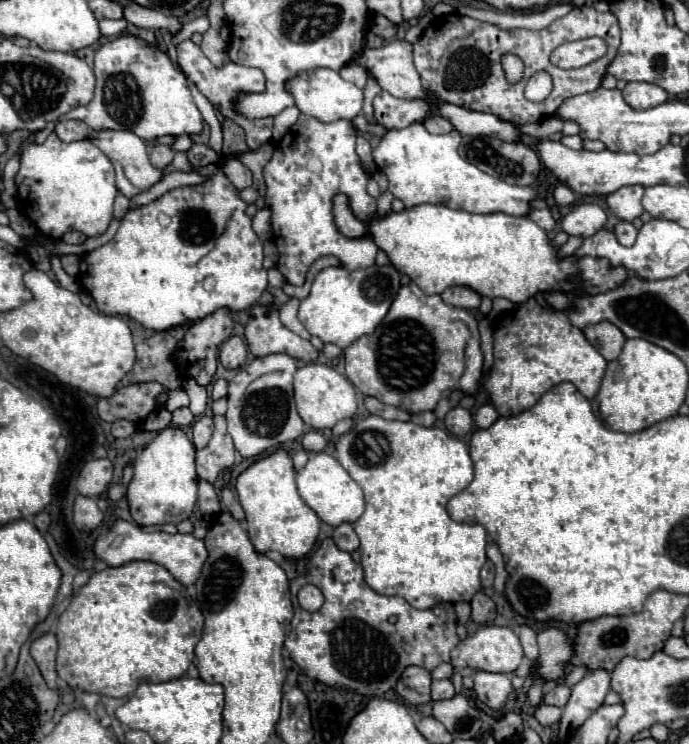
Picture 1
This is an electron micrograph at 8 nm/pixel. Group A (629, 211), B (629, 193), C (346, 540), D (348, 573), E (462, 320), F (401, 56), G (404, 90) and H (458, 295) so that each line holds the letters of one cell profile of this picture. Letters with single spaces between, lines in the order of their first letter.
A B
C
D
E
F G
H

